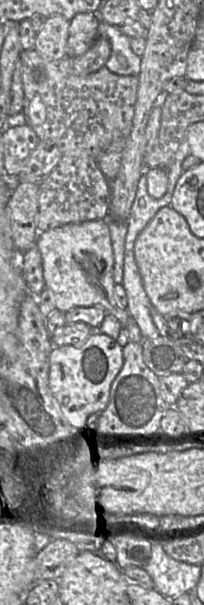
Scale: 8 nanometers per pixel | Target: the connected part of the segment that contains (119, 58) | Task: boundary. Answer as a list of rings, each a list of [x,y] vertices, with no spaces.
[[[100,21],[99,35],[106,37],[112,45],[112,53],[107,68],[118,75],[138,76],[141,70],[141,57],[131,48],[130,39],[120,27]]]

